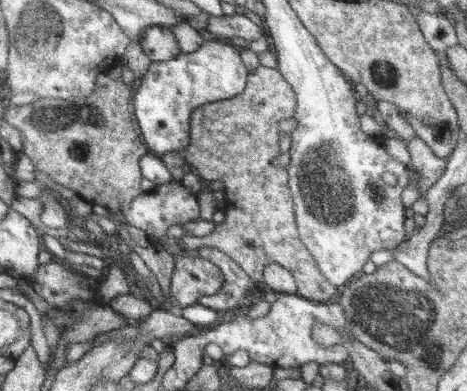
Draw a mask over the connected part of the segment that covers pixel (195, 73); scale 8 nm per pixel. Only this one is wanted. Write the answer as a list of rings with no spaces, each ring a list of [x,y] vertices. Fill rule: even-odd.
[[[203,40],[199,50],[187,54],[180,53],[178,57],[171,61],[152,62],[145,76],[137,81],[134,94],[134,114],[137,116],[145,143],[149,147],[149,152],[141,158],[141,171],[147,180],[151,180],[156,185],[171,182],[173,175],[167,165],[160,159],[160,154],[171,151],[183,152],[191,141],[190,122],[194,111],[201,105],[226,101],[239,96],[244,92],[247,82],[249,82],[249,72],[239,58],[239,48],[229,46],[229,44],[221,44],[217,40]]]

